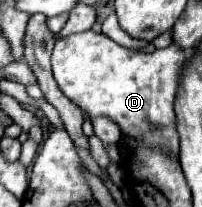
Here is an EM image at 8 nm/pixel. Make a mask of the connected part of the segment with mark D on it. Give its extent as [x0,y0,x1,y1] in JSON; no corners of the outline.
[52,31,186,155]

